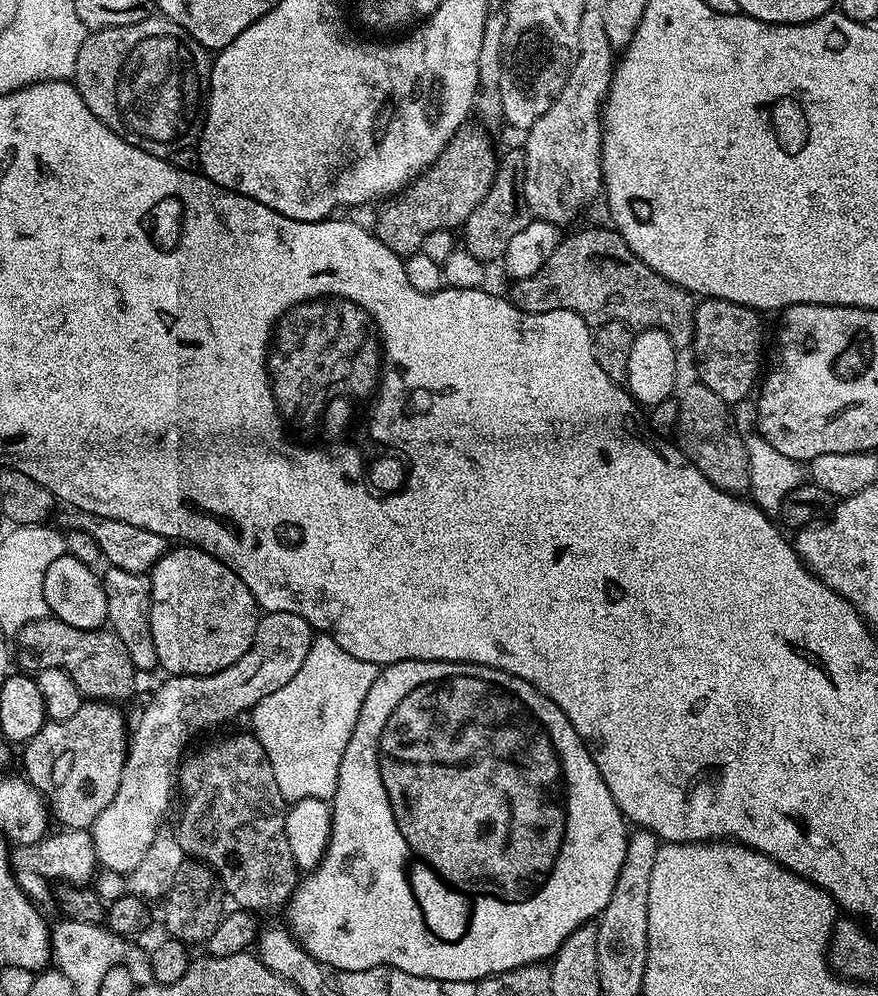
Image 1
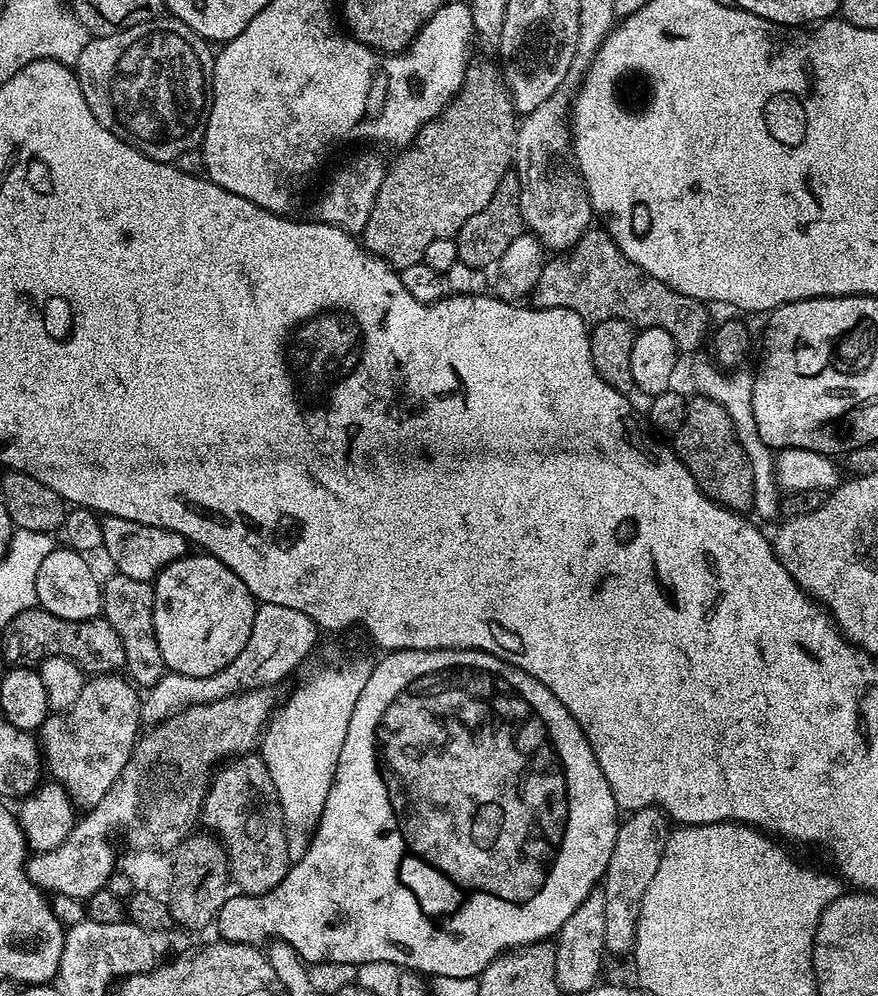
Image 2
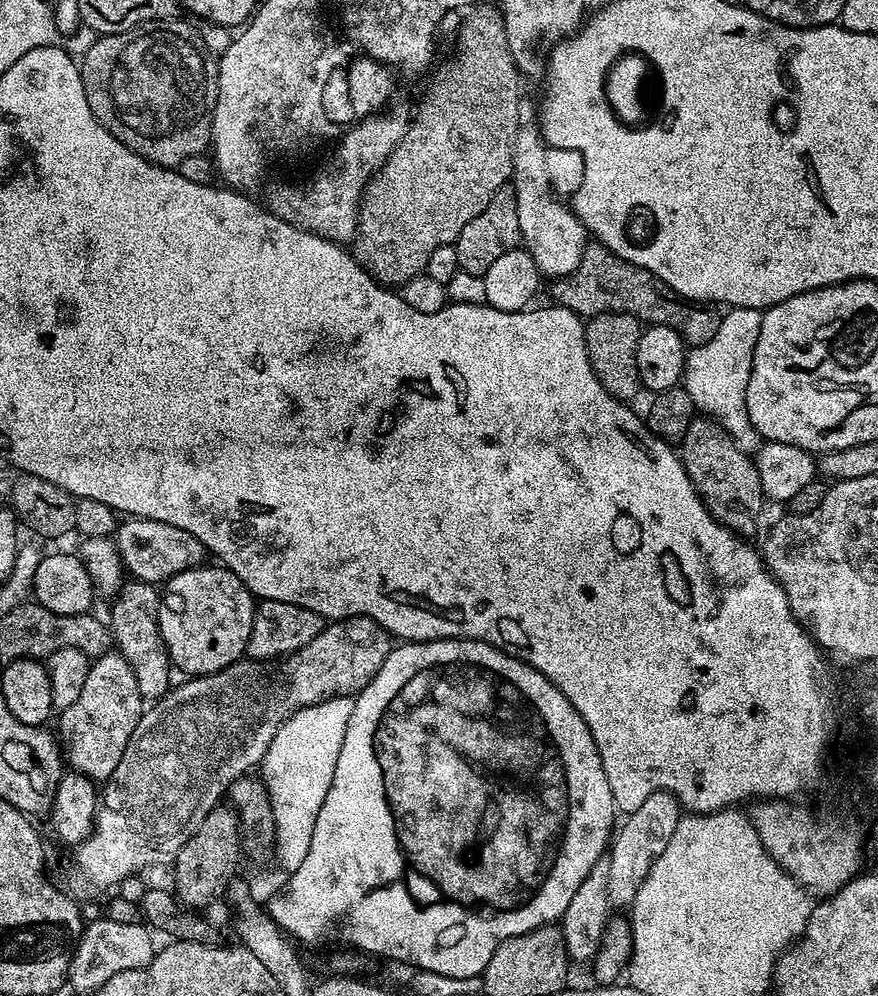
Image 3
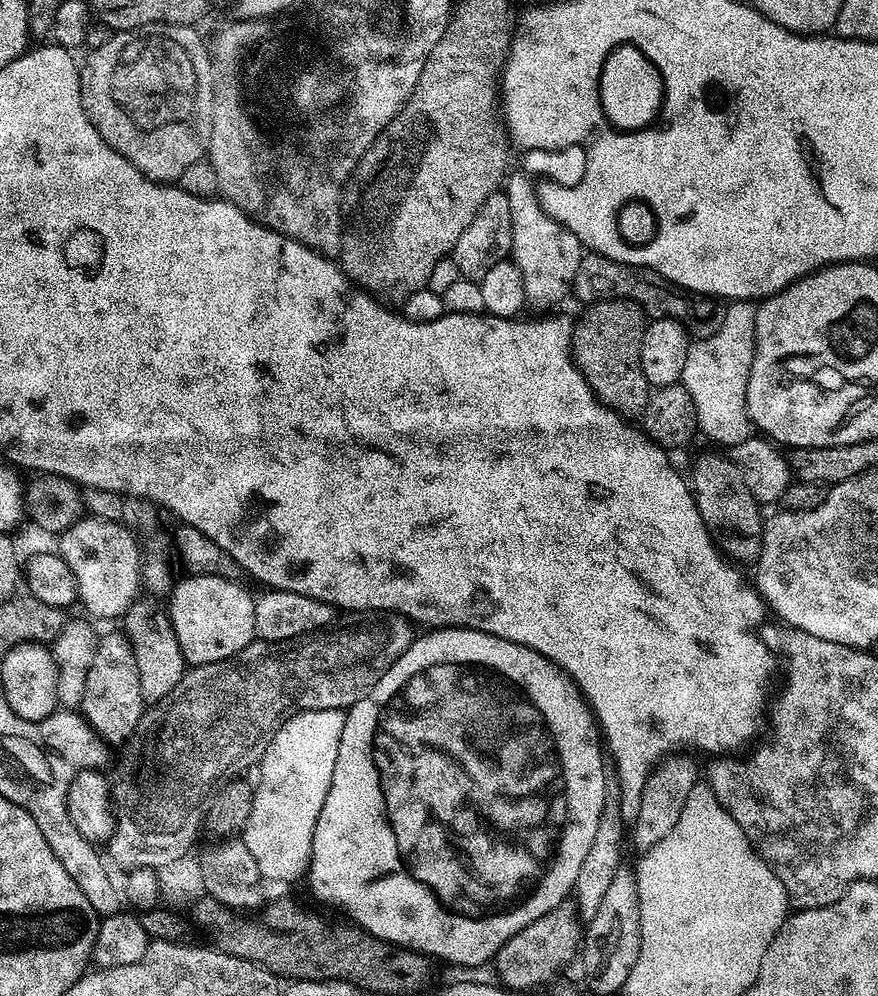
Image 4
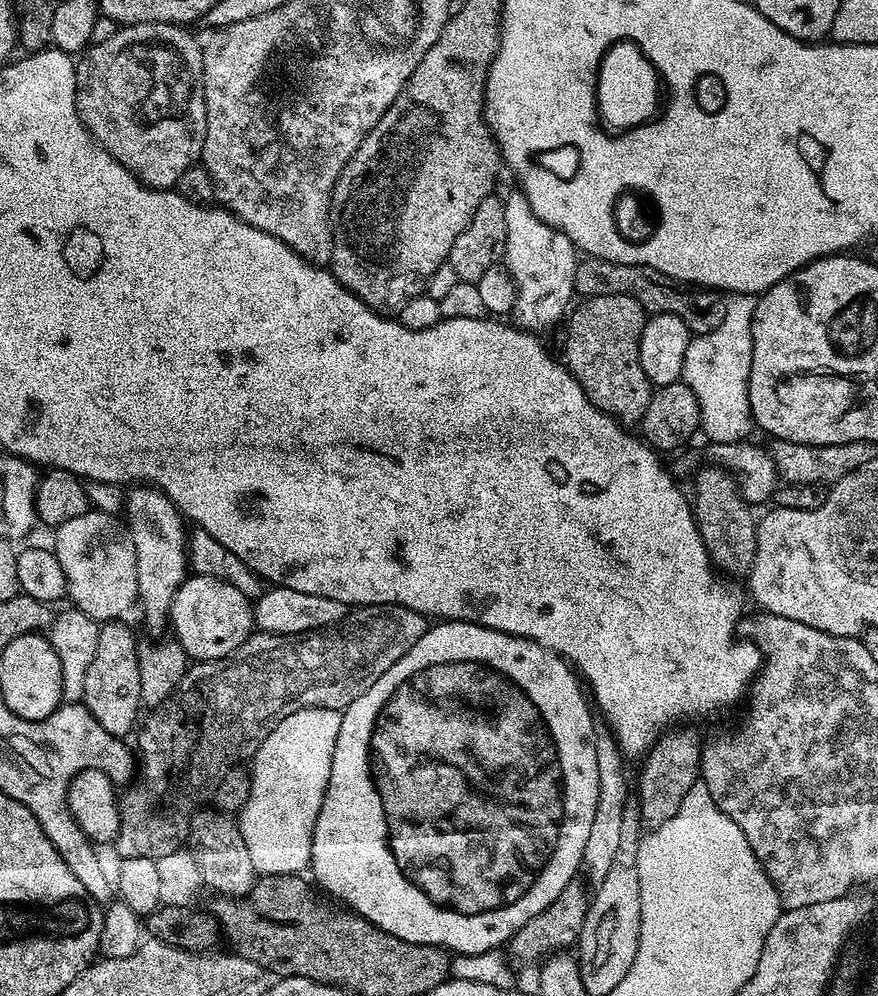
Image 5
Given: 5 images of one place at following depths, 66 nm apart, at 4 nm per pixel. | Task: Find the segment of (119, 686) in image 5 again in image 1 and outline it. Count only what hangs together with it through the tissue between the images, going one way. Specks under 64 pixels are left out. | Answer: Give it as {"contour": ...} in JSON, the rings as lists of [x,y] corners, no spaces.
{"contour":[[[84,702],[81,703],[78,714],[65,720],[48,720],[23,745],[24,769],[23,775],[38,789],[44,797],[53,821],[57,825],[68,830],[88,830],[106,810],[114,798],[114,794],[120,785],[122,770],[124,769],[124,758],[128,755],[128,742],[130,739],[129,725],[124,725],[124,716],[119,712],[117,705],[112,702]]]}

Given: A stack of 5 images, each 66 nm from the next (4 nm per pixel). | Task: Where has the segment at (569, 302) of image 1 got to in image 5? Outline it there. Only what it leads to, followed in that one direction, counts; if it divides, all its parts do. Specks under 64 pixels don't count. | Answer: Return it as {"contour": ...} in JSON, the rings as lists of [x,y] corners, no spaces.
{"contour":[[[588,258],[576,269],[576,292],[581,297],[589,296],[625,296],[634,298],[643,306],[645,313],[674,314],[686,322],[689,332],[700,336],[718,329],[726,317],[728,301],[719,291],[685,284],[675,280],[662,270],[654,270],[641,264],[619,264],[616,260]]]}

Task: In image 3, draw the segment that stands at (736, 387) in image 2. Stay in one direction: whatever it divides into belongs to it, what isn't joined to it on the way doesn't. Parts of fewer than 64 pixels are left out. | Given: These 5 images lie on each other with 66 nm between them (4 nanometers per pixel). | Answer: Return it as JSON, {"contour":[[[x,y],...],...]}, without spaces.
{"contour":[[[731,307],[727,312],[721,317],[719,330],[710,342],[687,349],[682,387],[703,415],[722,425],[743,452],[752,454],[762,444],[762,438],[754,430],[746,410],[746,387],[749,386],[752,373],[754,346],[757,345],[758,332],[761,330],[763,311]]]}

